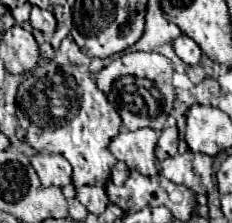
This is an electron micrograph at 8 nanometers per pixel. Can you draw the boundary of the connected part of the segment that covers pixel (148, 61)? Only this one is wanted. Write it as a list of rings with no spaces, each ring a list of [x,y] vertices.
[[[124,52],[112,58],[108,66],[104,66],[98,74],[94,74],[96,86],[106,95],[112,91],[112,82],[120,76],[136,76],[136,78],[148,78],[157,84],[160,93],[165,96],[165,108],[172,107],[176,94],[172,85],[174,68],[168,58],[164,58],[158,52]]]

